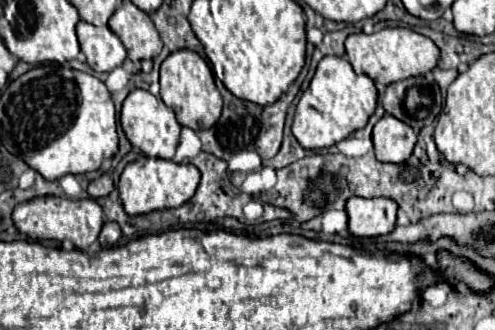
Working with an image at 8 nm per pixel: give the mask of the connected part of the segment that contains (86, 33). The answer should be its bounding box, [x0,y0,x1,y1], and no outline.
[77,22,127,72]

